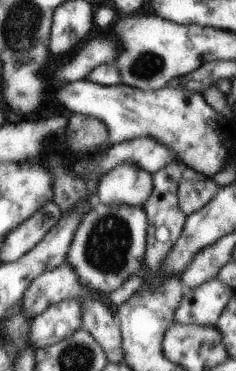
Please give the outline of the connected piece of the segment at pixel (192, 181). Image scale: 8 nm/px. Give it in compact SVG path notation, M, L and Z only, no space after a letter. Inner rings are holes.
M184 166L184 176L179 184L179 205L187 215L193 215L205 207L219 192L220 186L212 177L201 176L192 168Z

